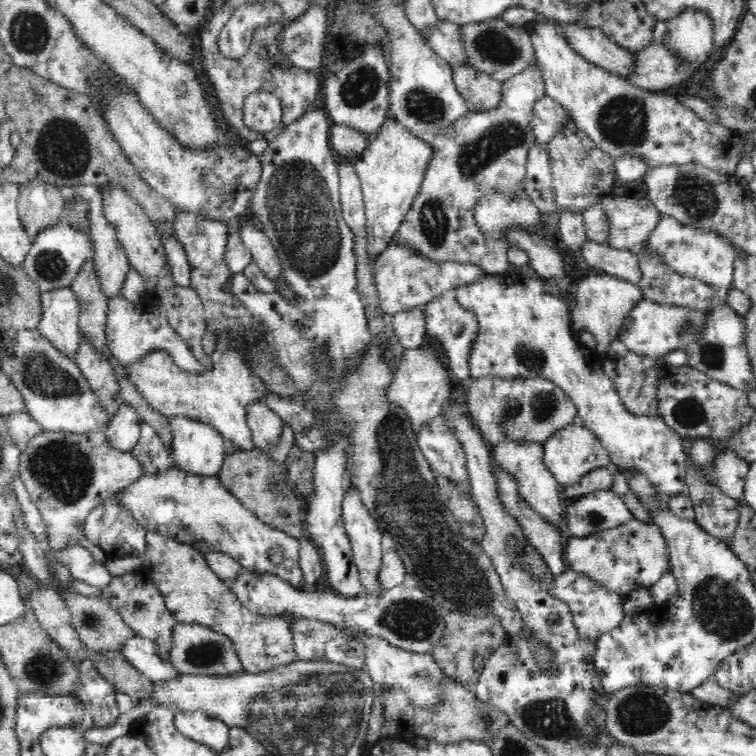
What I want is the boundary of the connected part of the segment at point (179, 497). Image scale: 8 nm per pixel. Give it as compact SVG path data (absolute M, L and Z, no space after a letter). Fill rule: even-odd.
M174 467L168 468L164 474L142 473L136 482L117 492L115 499L147 531L196 547L203 554L212 550L228 554L245 570L275 574L294 588L303 588L298 539L268 526L244 508L242 502L222 486L217 476L188 474Z

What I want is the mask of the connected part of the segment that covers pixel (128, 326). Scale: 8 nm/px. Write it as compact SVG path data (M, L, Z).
M124 296L114 298L109 302L107 313L107 322L105 328L106 344L111 355L117 363L128 369L140 360L143 360L146 354L156 352L156 350L165 350L178 367L188 373L202 375L206 368L192 354L190 347L186 345L184 339L181 339L176 331L170 326L162 324L146 324L146 312L138 312L132 302L126 301Z

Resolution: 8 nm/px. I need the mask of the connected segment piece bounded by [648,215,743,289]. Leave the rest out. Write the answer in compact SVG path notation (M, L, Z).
M661 215L660 222L648 238L648 249L658 254L660 261L668 265L674 273L698 279L710 286L728 289L733 284L734 261L742 254L742 249L734 247L715 231L702 231L696 227L684 226L675 218Z

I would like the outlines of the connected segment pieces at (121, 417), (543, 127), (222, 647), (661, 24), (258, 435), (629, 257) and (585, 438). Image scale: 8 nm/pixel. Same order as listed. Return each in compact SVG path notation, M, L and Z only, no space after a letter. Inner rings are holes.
M123 402L109 422L103 439L116 450L131 452L141 435L141 418L136 409Z
M548 95L539 98L531 116L531 129L536 142L546 145L568 121L572 121L571 116L559 102Z
M176 623L172 631L169 661L181 674L224 676L235 672L243 672L242 663L234 650L233 642L224 634L198 624Z
M686 8L676 18L657 21L653 42L663 44L683 64L702 66L714 50L714 23L703 10Z
M254 402L246 408L246 422L255 448L270 457L270 450L280 440L283 420L268 405Z
M589 239L580 249L588 266L606 272L606 274L626 280L630 284L638 284L641 280L641 269L638 255L633 250L618 250L607 243L596 243Z
M579 421L566 425L563 429L552 434L551 437L548 437L546 442L543 442L543 461L559 482L560 488L576 484L580 478L591 470L610 467L610 455L600 439Z

